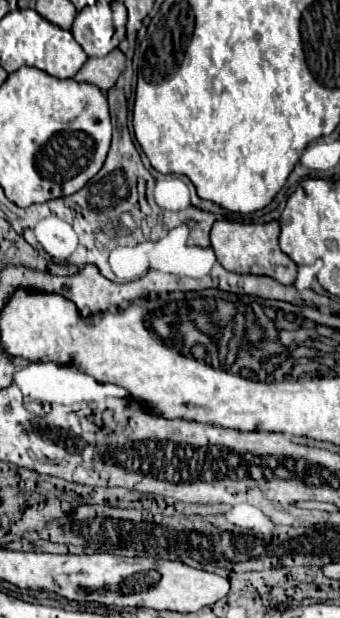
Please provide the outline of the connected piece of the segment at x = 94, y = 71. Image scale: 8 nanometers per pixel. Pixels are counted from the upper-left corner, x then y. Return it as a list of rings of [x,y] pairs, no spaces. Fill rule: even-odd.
[[[113,49],[109,57],[89,57],[75,75],[75,79],[97,85],[99,89],[107,91],[115,85],[123,67],[125,67],[125,55],[119,49]]]

